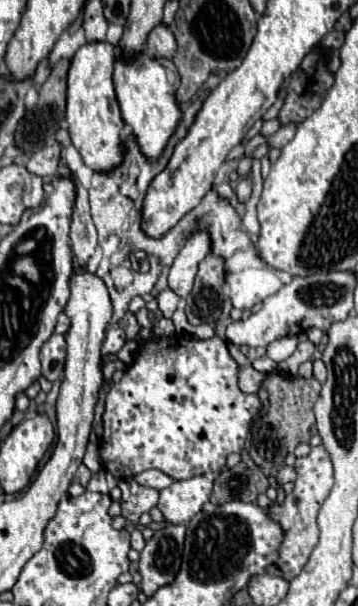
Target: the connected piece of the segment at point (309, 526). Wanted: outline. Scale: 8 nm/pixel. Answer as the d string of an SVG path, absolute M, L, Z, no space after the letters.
M323 446L311 448L311 452L303 458L297 458L295 462L295 470L297 470L297 480L295 480L295 488L291 494L285 496L285 502L281 506L271 504L267 508L269 514L273 514L273 518L281 524L281 528L285 530L285 540L279 546L279 560L277 566L283 572L285 580L293 580L303 566L307 564L315 544L317 544L317 512L321 508L321 502L327 498L327 494L331 492L333 486L333 466L329 460L329 454Z

